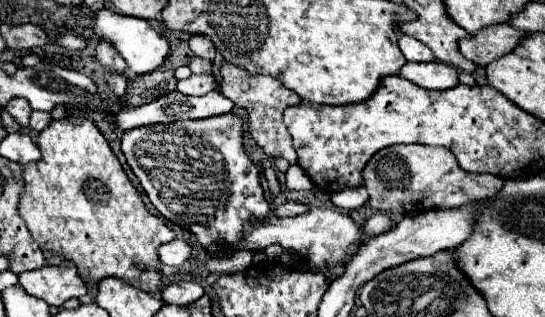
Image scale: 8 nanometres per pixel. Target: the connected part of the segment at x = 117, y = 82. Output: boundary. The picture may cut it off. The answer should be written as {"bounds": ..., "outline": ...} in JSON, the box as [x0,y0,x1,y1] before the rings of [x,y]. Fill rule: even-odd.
{"bounds":[106,75,126,97],"outline":[[[106,75],[106,81],[118,97],[122,97],[126,93],[126,77],[124,75]]]}

